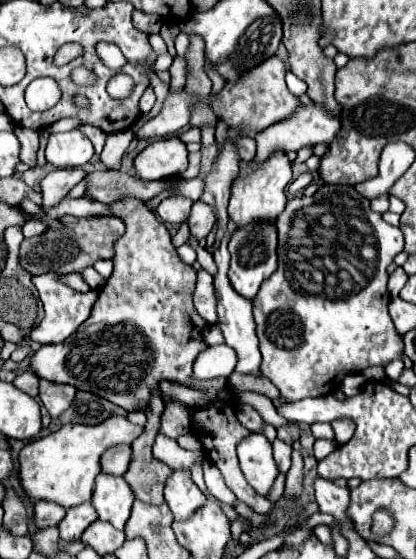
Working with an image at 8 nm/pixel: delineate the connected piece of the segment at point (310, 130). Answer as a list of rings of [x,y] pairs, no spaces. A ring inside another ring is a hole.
[[[301,106],[295,112],[295,116],[277,122],[255,136],[259,152],[253,162],[265,160],[277,148],[291,152],[299,150],[305,144],[329,144],[339,134],[339,130],[341,124],[335,118],[331,118],[321,106]]]

